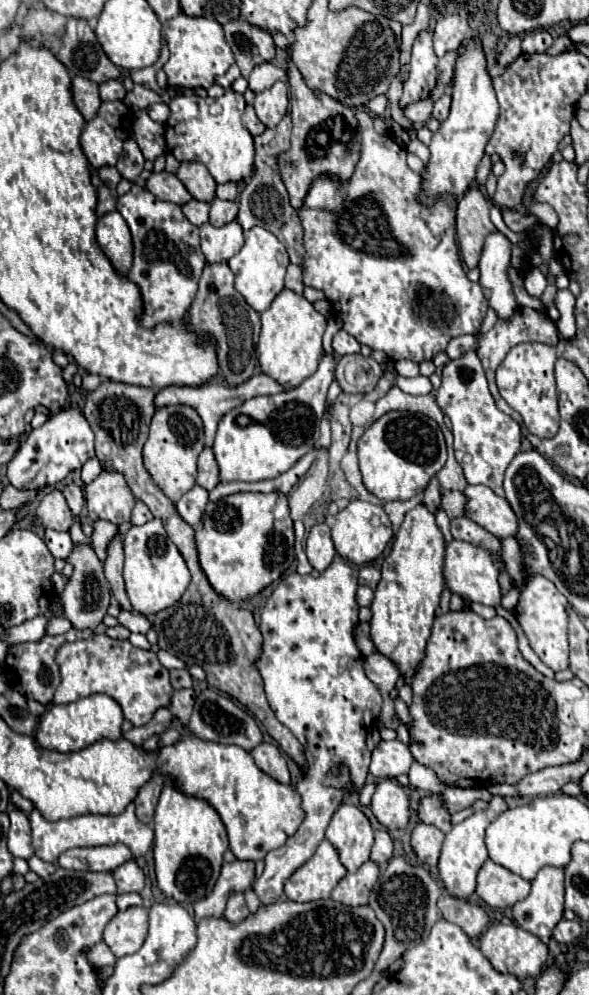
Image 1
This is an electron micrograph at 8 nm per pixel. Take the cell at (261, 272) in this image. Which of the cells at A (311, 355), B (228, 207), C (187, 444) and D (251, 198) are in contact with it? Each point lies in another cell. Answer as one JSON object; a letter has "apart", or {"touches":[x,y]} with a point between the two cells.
{"A":{"touches":[272,300]},"B":"apart","C":"apart","D":{"touches":[275,236]}}

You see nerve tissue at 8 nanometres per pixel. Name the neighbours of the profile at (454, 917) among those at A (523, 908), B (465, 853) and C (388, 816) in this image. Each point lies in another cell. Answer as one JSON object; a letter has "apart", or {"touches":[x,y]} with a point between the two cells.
{"A":"apart","B":{"touches":[455,896]},"C":"apart"}

